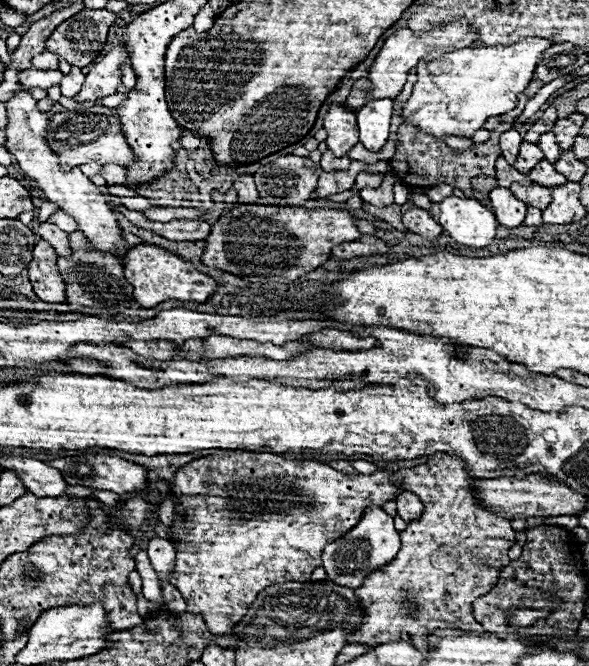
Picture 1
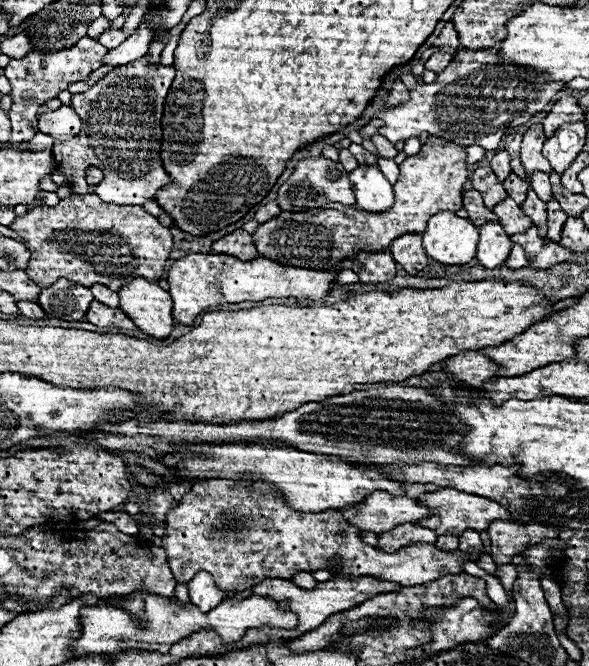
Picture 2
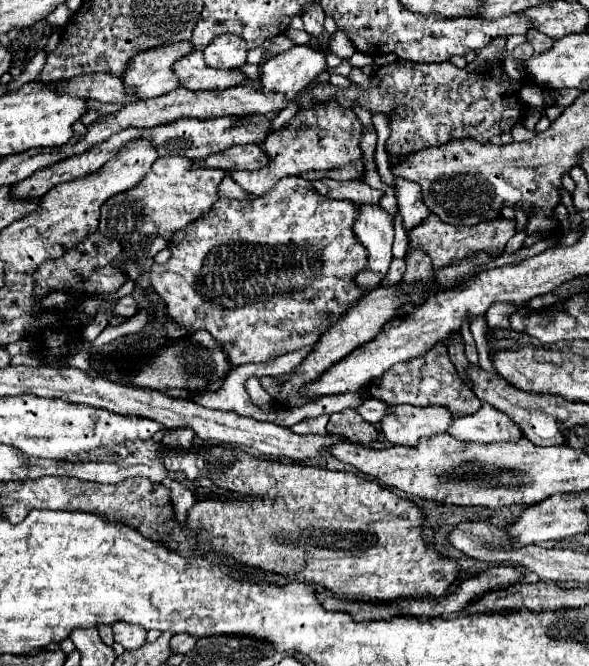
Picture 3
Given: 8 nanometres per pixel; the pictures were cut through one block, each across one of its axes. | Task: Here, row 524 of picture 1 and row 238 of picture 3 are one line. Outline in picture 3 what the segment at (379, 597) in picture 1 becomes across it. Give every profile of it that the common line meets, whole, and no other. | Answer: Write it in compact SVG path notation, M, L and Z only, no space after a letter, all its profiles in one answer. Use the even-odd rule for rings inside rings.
M430 214L418 226L414 226L408 232L408 246L428 254L432 258L434 270L440 270L440 268L444 268L452 262L466 260L466 258L474 256L476 252L486 252L490 256L500 256L504 252L506 242L514 234L516 234L516 222L506 220L506 218L498 218L498 220L492 220L492 222L482 222L478 226L450 226L450 224L440 222L438 216Z

